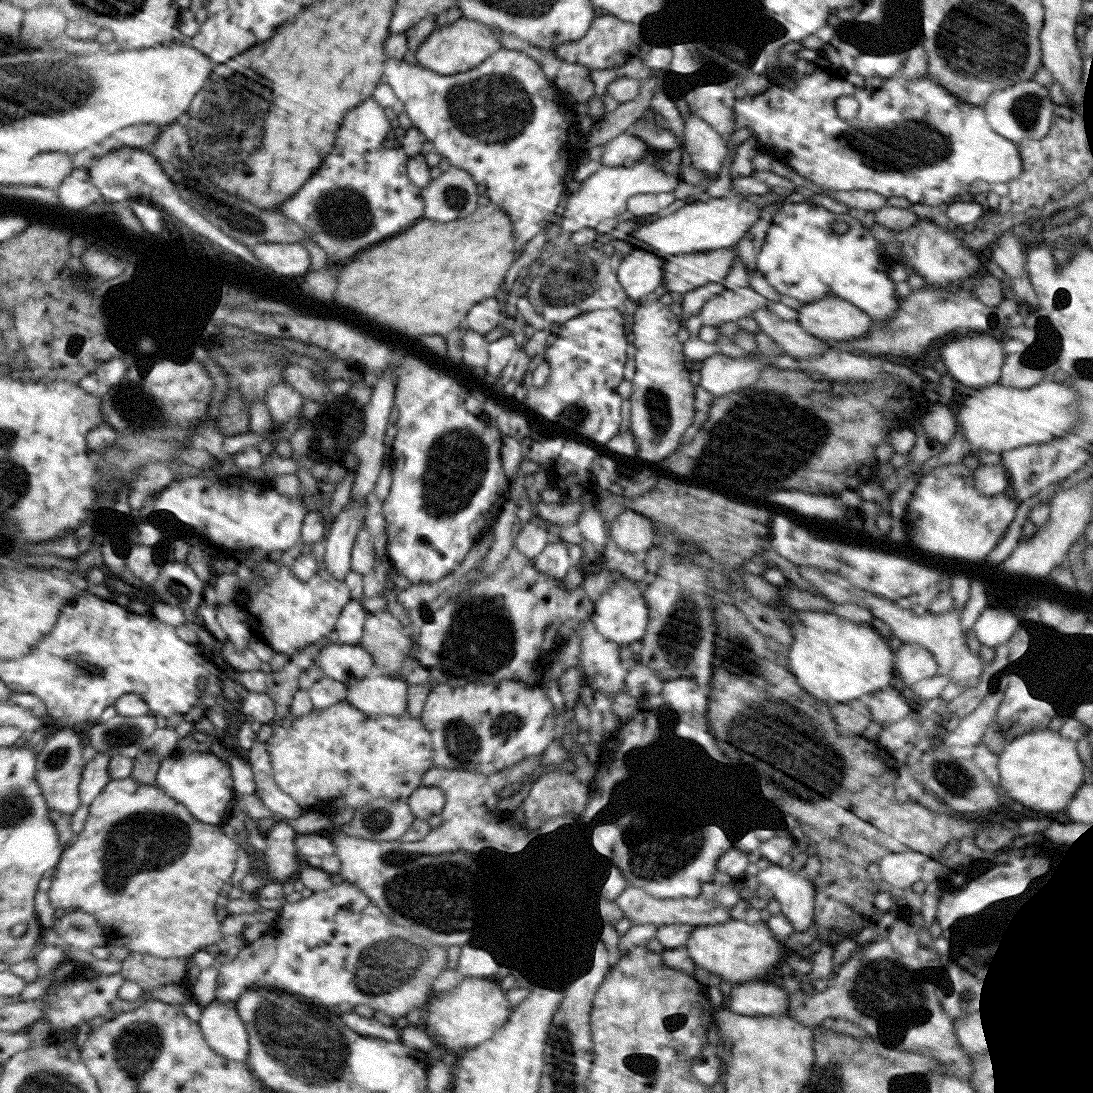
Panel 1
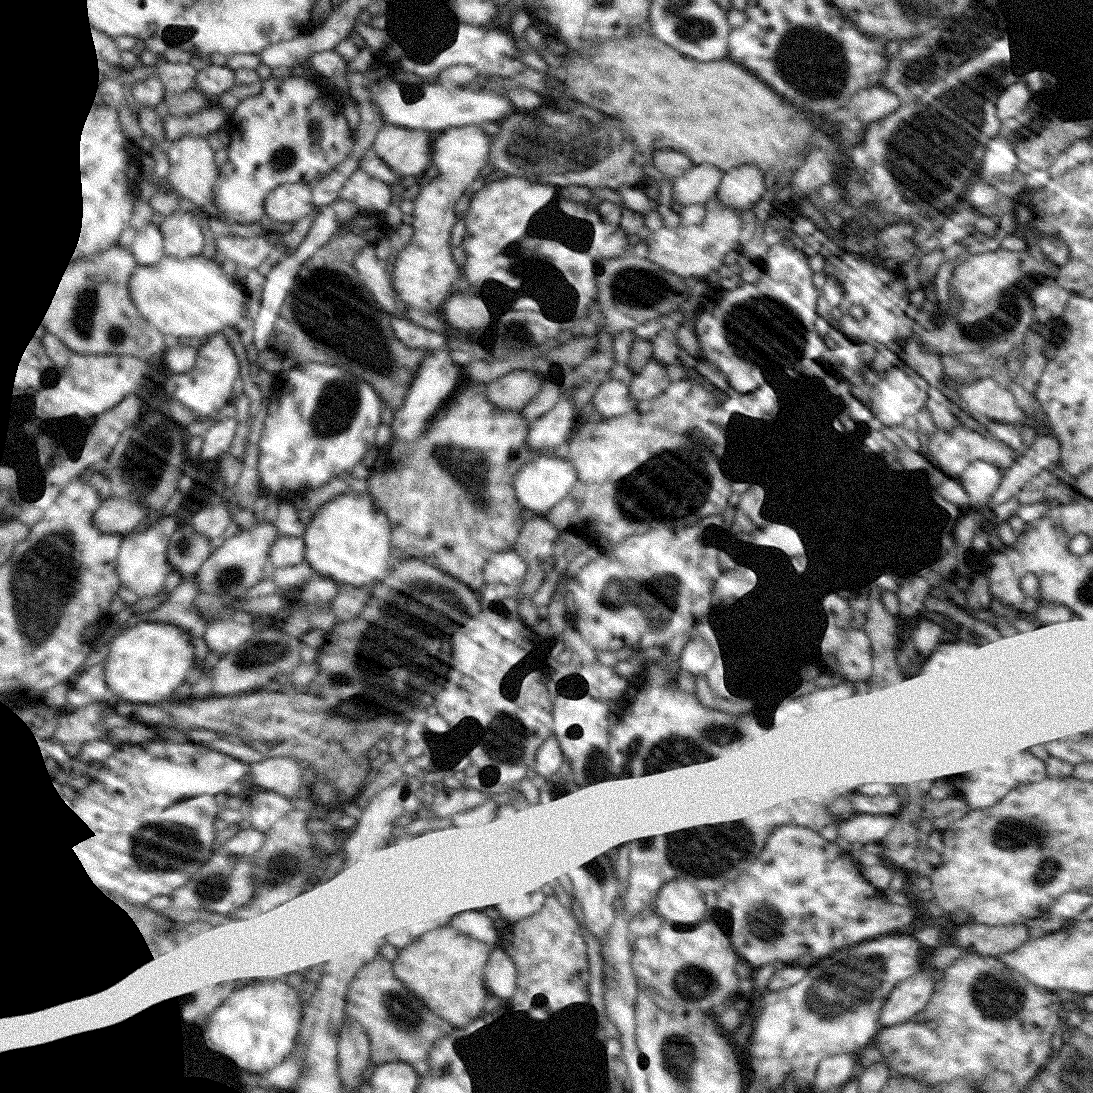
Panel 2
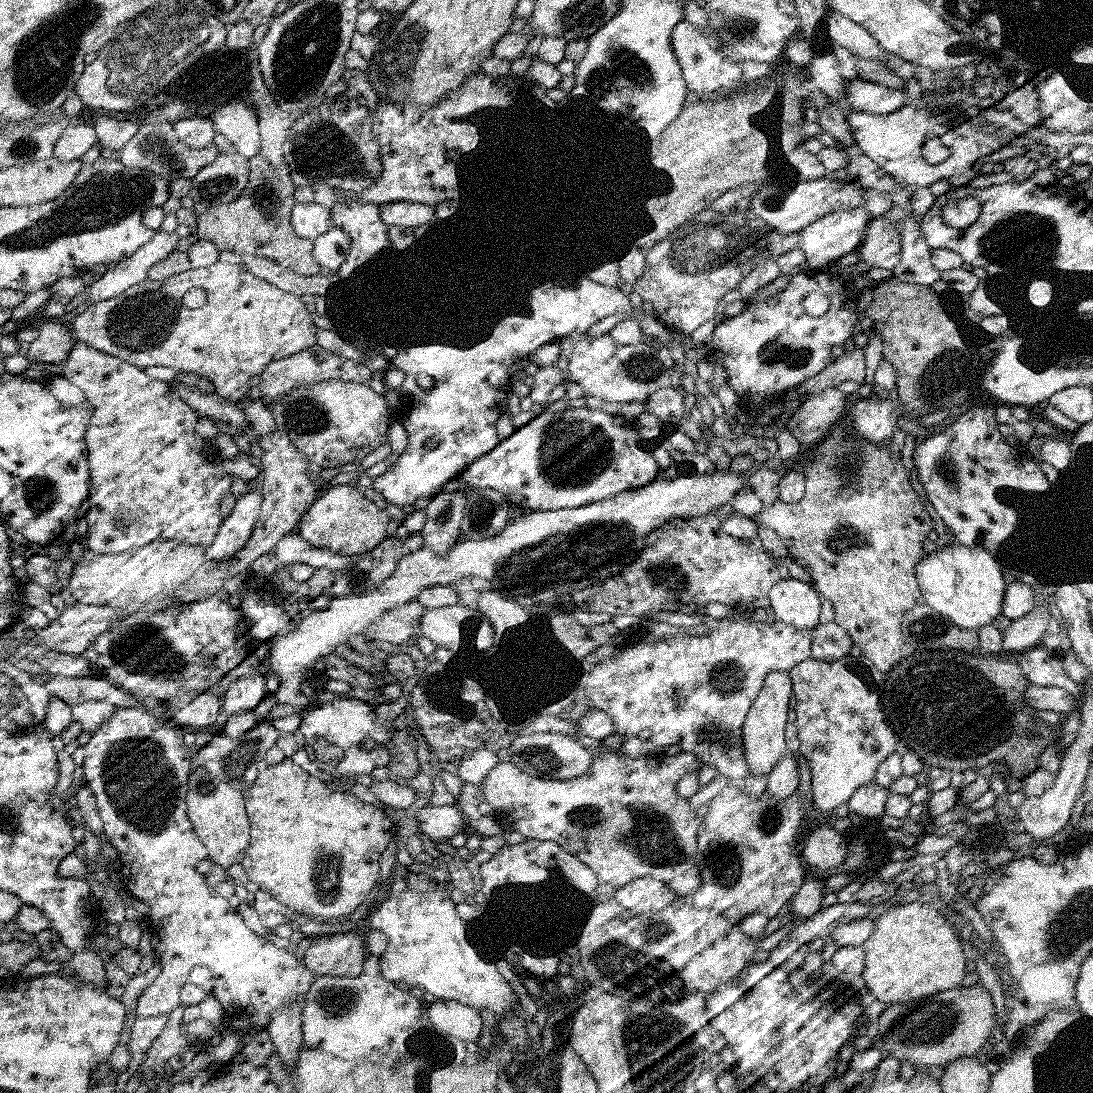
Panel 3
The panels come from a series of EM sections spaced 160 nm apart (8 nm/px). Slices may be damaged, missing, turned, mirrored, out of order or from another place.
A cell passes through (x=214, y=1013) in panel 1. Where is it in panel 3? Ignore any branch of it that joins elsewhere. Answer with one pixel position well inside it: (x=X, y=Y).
(x=451, y=1017)

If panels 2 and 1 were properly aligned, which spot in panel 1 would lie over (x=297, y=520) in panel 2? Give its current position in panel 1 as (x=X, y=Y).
(x=897, y=632)

